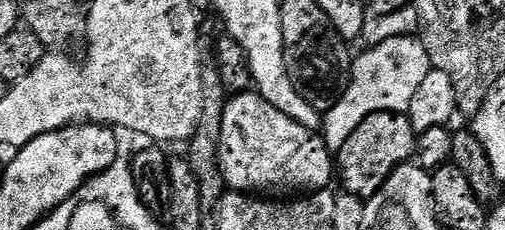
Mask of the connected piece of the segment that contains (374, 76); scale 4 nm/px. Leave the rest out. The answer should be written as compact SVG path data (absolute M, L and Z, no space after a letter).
M413 35L389 38L366 50L358 61L356 58L352 62L349 84L346 85L344 93L332 102L333 110L324 114L323 136L328 146L335 143L341 148L351 131L355 131L355 127L359 127L359 123L363 123L367 115L379 111L408 111L420 84L431 70L427 51Z

